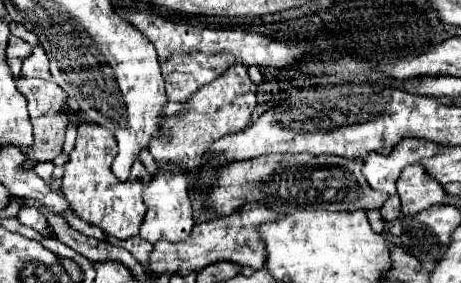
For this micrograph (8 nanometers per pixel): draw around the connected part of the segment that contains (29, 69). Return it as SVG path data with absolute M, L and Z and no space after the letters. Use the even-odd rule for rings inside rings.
M41 45L33 47L33 55L27 57L23 61L23 69L21 69L21 77L41 77L41 79L49 79L49 59L45 55L45 49Z

